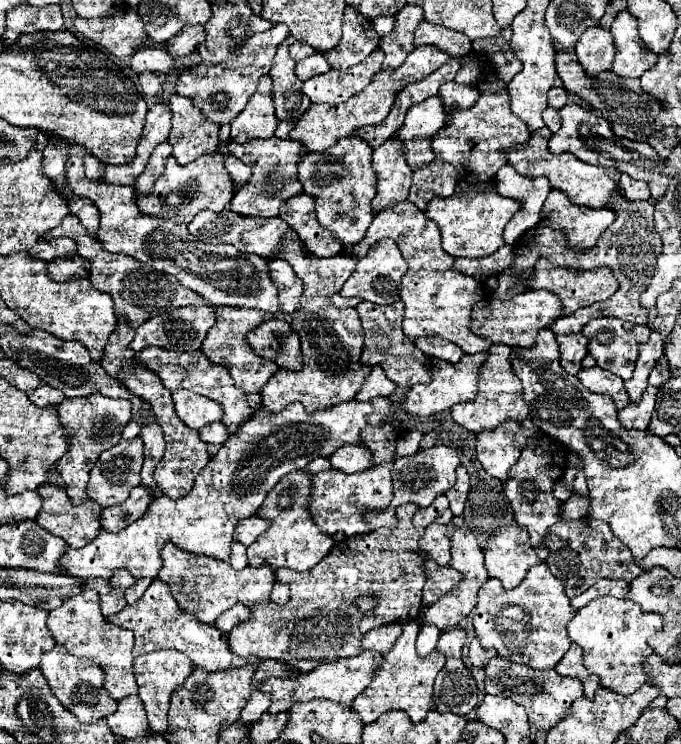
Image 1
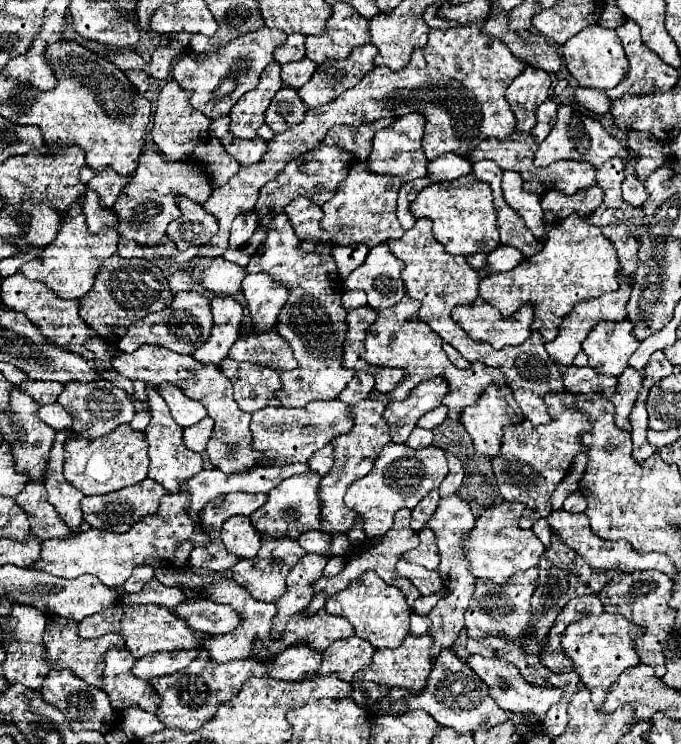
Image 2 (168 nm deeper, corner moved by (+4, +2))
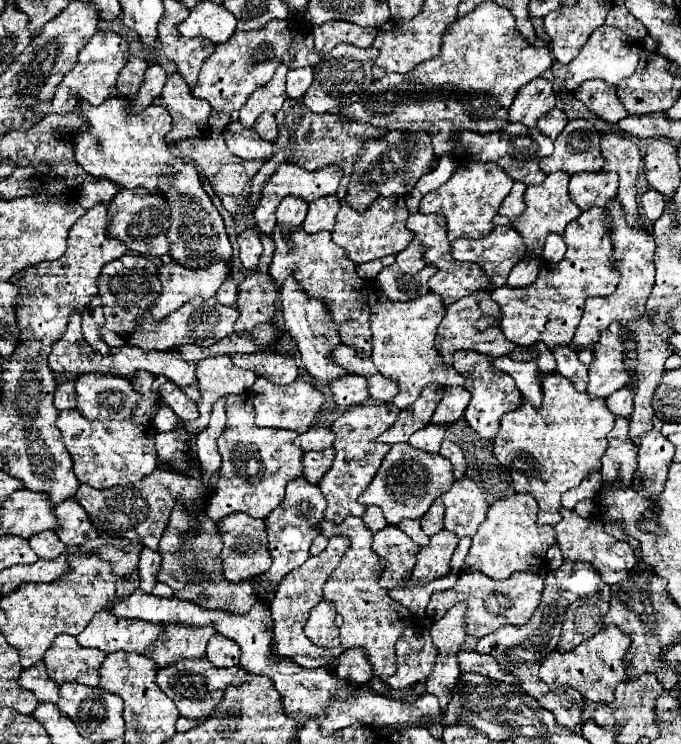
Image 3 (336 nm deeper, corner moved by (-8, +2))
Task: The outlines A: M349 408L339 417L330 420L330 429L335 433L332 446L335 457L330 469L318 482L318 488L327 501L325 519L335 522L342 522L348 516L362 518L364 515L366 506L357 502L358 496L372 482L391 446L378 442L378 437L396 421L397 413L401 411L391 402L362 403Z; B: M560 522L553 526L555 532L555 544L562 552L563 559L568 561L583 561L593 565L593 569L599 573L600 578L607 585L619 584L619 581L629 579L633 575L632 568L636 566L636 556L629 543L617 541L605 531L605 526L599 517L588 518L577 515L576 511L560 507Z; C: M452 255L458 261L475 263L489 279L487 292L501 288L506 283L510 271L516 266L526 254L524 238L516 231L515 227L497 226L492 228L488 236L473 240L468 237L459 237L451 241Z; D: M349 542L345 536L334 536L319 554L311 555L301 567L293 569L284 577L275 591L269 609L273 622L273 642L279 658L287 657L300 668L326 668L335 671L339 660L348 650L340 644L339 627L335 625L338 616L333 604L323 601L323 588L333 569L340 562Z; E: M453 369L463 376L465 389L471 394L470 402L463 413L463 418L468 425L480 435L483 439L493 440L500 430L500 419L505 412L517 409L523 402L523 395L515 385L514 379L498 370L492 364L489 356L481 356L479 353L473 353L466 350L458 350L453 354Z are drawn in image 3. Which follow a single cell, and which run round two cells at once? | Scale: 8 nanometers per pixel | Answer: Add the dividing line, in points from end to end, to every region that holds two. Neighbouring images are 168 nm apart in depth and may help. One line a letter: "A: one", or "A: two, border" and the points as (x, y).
A: one
B: one
C: one
D: two, border (322, 600), (311, 609), (302, 630), (315, 644), (320, 646), (332, 647), (339, 644)
E: one

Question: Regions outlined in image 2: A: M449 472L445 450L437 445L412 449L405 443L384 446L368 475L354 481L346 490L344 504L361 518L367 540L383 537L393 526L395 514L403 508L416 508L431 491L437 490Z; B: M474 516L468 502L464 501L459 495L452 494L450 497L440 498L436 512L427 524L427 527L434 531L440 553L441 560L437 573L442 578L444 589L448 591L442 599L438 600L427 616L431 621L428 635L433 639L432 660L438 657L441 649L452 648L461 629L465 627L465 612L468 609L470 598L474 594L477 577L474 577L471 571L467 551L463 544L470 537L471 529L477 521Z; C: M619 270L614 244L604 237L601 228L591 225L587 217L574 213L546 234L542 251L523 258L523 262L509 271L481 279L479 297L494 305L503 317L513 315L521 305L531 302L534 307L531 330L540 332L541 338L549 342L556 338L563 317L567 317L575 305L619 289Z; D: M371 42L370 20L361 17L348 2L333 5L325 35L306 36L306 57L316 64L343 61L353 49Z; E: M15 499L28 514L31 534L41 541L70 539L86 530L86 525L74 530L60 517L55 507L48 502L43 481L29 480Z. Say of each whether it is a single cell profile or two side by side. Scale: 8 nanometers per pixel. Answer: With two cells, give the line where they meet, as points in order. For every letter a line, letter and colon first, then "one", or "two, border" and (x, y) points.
A: one
B: one
C: one
D: one
E: one

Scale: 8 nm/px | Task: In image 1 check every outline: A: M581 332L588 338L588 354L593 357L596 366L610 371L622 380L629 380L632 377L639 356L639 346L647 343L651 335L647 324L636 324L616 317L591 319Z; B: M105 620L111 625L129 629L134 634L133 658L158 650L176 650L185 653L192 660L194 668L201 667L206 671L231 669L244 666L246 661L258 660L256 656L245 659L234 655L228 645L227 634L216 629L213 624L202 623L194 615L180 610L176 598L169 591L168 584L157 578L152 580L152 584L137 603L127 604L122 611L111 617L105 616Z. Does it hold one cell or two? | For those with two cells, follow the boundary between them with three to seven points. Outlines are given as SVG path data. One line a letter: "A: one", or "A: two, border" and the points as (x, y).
A: one
B: one

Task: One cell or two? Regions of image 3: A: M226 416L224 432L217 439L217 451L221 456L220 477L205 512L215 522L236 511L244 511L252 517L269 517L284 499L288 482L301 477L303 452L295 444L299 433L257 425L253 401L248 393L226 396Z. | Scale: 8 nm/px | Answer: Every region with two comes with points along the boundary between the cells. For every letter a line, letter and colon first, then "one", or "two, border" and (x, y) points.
A: one

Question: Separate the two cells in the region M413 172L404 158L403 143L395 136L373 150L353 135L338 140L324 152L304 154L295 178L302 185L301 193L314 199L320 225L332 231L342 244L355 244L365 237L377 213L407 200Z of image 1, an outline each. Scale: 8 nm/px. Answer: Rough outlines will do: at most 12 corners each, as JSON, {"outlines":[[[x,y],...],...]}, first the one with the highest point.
{"outlines":[[[344,137],[304,154],[296,180],[342,244],[374,213],[373,149]],[[395,136],[373,150],[374,216],[408,198],[413,172]]]}

